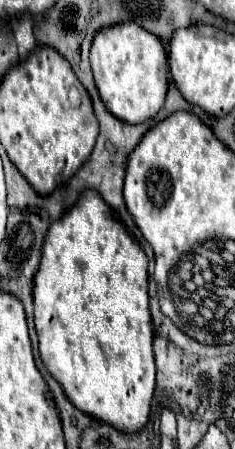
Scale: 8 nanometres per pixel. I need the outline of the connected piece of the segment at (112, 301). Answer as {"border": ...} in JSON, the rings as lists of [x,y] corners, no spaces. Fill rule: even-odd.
{"border":[[[85,190],[81,194],[81,198],[75,202],[75,206],[69,208],[57,222],[51,224],[51,228],[45,236],[43,250],[41,250],[41,264],[39,264],[39,270],[33,280],[35,330],[37,330],[37,338],[39,338],[39,354],[41,354],[45,368],[61,384],[61,388],[65,390],[69,400],[73,400],[73,404],[77,404],[77,408],[81,408],[83,412],[89,412],[97,420],[107,422],[123,432],[137,432],[149,420],[149,404],[151,404],[153,390],[155,390],[155,360],[153,360],[153,348],[151,348],[153,324],[151,324],[151,312],[149,312],[149,300],[147,300],[147,278],[149,278],[147,258],[145,258],[145,252],[141,250],[139,242],[127,234],[125,226],[115,218],[113,208],[101,196],[97,196],[95,190]]]}

